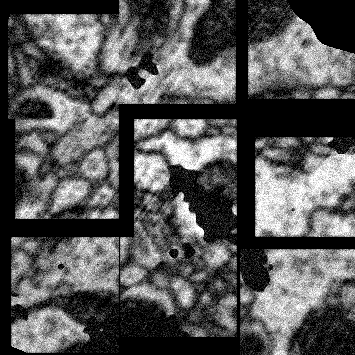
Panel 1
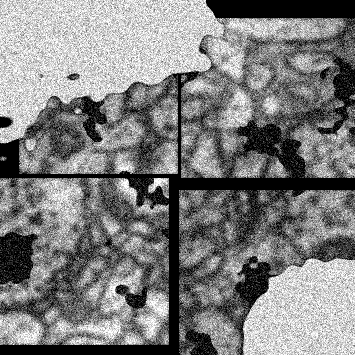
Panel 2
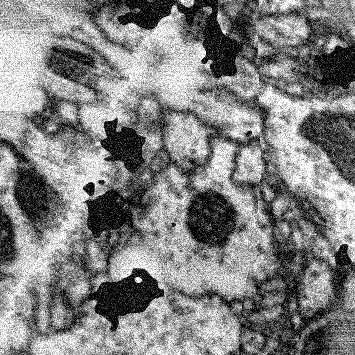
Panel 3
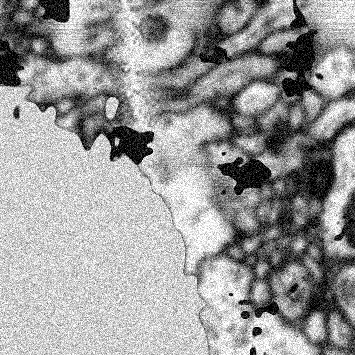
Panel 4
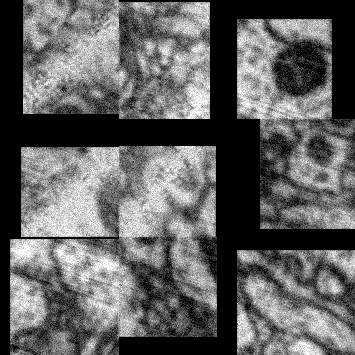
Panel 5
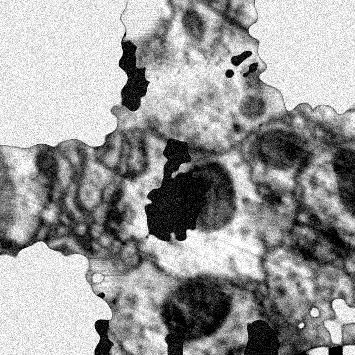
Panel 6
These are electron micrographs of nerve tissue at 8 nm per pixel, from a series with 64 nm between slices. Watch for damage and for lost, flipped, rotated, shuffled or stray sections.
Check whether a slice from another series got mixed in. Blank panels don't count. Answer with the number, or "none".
2

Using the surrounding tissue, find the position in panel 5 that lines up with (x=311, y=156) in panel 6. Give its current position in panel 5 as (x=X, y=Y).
(x=187, y=238)

